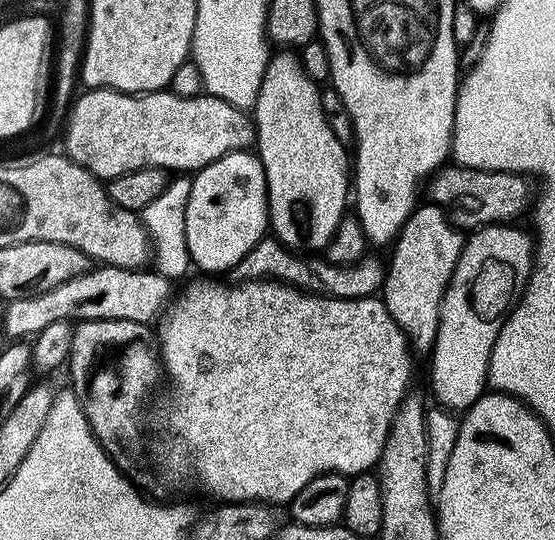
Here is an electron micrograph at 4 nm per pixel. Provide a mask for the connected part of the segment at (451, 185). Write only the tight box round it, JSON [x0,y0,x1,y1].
[429,166,535,230]

